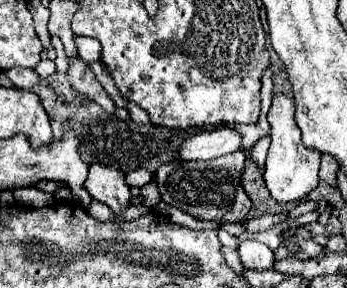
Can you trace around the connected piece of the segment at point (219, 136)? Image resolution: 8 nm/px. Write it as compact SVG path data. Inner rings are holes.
M219 128L213 132L201 132L189 138L179 148L181 160L209 160L241 150L241 134L233 128Z

